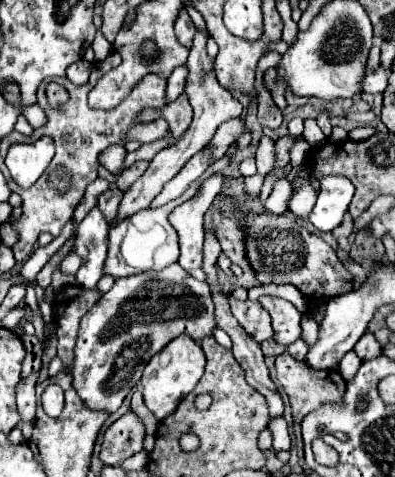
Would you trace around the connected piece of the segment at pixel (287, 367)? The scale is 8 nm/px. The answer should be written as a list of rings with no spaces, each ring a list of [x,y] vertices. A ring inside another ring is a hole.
[[[287,353],[277,357],[275,367],[277,367],[277,379],[289,395],[295,423],[301,423],[309,411],[313,411],[315,407],[321,407],[323,403],[339,403],[345,393],[345,379],[341,377],[339,371],[313,371],[303,361],[291,359],[291,355]]]

